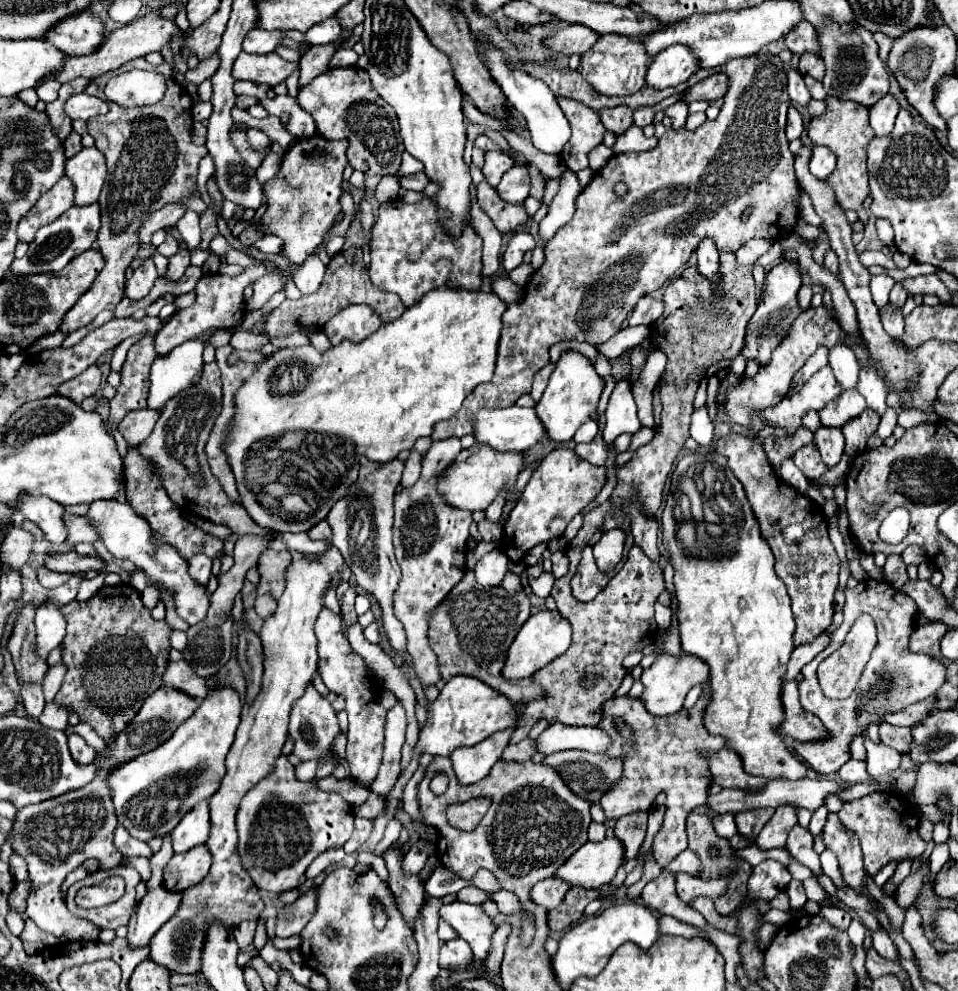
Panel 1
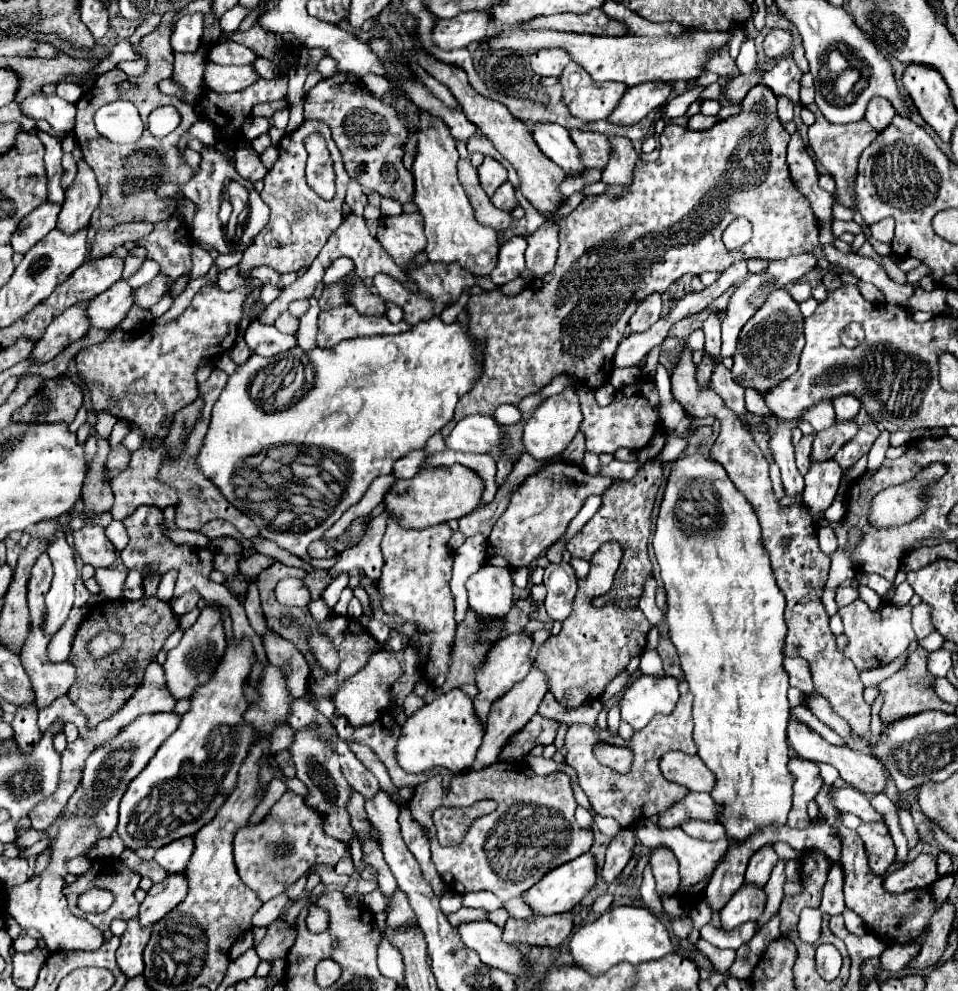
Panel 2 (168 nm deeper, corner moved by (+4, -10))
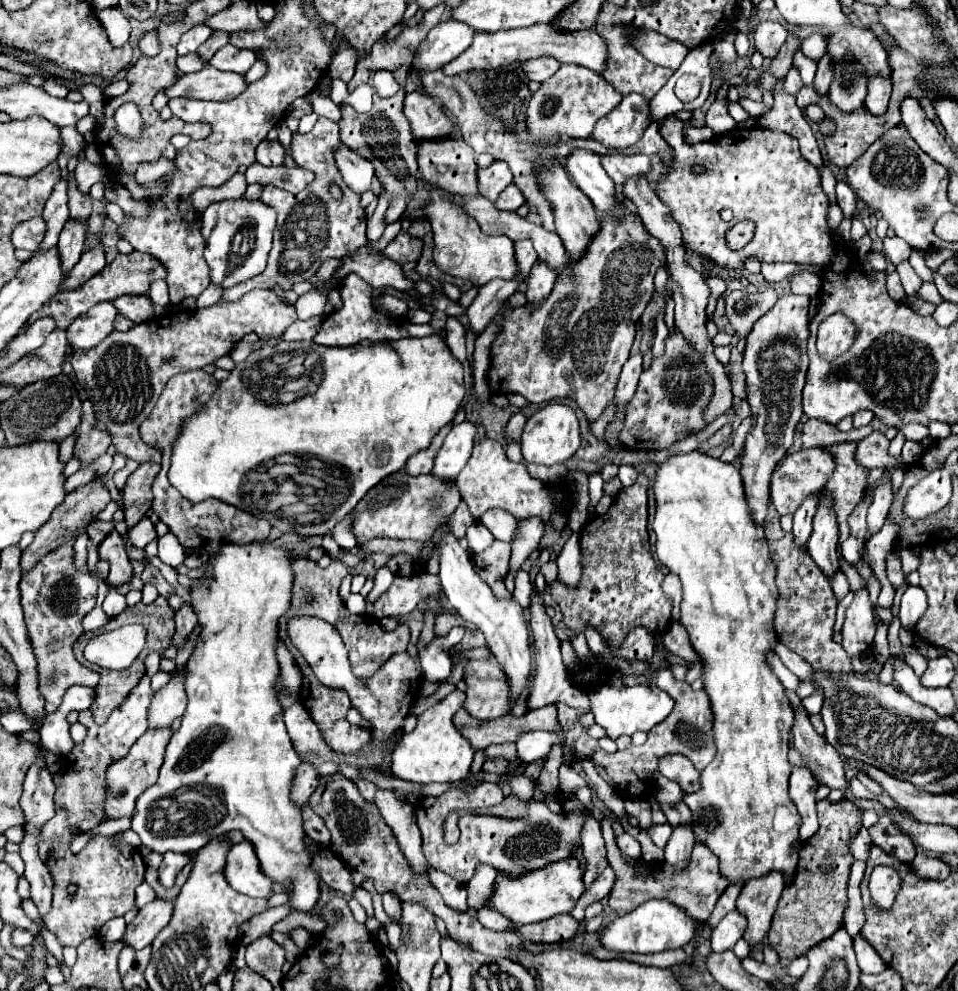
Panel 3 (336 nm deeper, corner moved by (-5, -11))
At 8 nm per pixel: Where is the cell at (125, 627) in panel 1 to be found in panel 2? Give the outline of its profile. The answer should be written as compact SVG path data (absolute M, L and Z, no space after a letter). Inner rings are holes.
M144 597L140 601L126 601L126 599L102 601L94 605L90 611L94 611L94 615L86 617L80 623L72 643L68 661L72 661L72 665L76 667L76 681L66 695L86 715L88 727L94 729L100 721L118 713L120 707L124 707L124 703L140 687L146 665L154 661L164 641L178 629L178 623L176 623L178 619L172 615L170 605L164 601L158 601L156 597ZM104 629L124 633L124 645L116 653L112 653L112 657L104 657L96 661L92 653L88 653L88 641L90 637L96 637L96 633Z

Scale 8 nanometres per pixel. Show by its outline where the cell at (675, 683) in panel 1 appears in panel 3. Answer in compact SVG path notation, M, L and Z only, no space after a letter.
M601 684L589 692L589 702L591 702L591 714L595 716L595 722L601 728L605 728L605 736L611 740L617 740L623 734L631 736L637 730L645 730L645 732L651 730L655 724L663 722L671 714L675 704L673 698L661 688L645 686L645 684L623 686L623 688Z

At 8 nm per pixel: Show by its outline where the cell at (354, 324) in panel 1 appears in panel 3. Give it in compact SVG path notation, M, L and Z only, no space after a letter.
M347 276L339 292L343 298L343 308L327 314L325 320L321 322L319 332L313 338L321 346L355 346L361 340L383 342L383 340L399 340L399 338L411 338L411 336L421 338L421 336L431 336L431 334L439 334L445 338L443 330L433 330L433 326L429 324L413 324L407 318L385 318L383 314L377 314L371 306L373 288L359 276Z

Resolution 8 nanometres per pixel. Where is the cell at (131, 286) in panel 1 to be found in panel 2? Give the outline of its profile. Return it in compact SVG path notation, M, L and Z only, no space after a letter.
M120 279L112 289L94 297L88 307L90 325L96 329L112 329L116 327L126 313L132 309L132 287Z

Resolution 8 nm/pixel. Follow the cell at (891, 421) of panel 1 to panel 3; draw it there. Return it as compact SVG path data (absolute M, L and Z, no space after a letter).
M885 482L881 484L877 490L875 490L875 498L873 498L873 504L869 506L869 512L867 512L867 524L869 524L869 536L877 534L887 518L887 512L889 512L889 506L891 506L891 500L893 500L893 494L891 494L891 482Z

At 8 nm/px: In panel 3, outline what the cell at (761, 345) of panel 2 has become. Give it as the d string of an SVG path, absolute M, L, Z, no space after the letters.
M787 294L777 300L777 304L765 312L747 336L747 346L743 352L743 372L747 378L747 394L753 416L753 426L747 434L739 474L745 482L745 496L753 522L757 526L765 524L769 506L769 480L777 462L787 454L793 444L795 426L803 414L801 410L801 390L805 386L807 372L807 318L809 298Z

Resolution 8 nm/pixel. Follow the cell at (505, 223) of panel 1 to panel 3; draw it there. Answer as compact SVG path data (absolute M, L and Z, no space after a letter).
M453 128L453 138L425 138L425 142L417 142L417 164L423 182L429 186L441 188L451 194L477 194L477 164L473 162L473 148L463 142L457 134L459 128Z

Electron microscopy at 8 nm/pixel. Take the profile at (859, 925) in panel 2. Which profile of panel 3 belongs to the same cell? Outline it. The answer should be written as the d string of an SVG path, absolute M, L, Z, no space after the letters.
M857 936L855 940L855 954L857 954L857 962L863 968L863 973L866 974L879 974L887 970L887 964L879 958L879 954L861 938Z

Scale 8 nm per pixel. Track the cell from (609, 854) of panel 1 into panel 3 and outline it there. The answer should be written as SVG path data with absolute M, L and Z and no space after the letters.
M563 858L561 862L553 862L549 866L543 866L541 870L533 870L521 878L509 878L509 874L497 872L495 890L487 898L487 904L495 912L509 918L515 926L521 926L541 922L557 914L569 914L583 894L583 888L583 870L579 862L575 858Z

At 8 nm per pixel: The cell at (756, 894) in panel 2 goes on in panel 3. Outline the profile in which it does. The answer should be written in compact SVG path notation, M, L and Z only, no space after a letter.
M735 910L731 914L727 914L715 928L711 934L711 948L713 952L725 952L731 950L735 946L735 942L743 936L745 932L745 918Z

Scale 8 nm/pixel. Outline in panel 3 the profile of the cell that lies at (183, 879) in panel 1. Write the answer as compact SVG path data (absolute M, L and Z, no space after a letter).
M155 898L153 902L149 902L139 910L139 914L131 924L127 924L121 944L133 950L149 946L153 938L159 934L159 930L169 922L171 914L173 914L173 902L165 898Z

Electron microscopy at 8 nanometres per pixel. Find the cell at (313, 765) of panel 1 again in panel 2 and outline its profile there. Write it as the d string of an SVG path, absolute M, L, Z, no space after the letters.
M274 777L269 784L264 799L256 807L252 817L250 817L248 825L259 823L270 812L273 805L282 797L286 790L287 786L285 782L282 779Z

